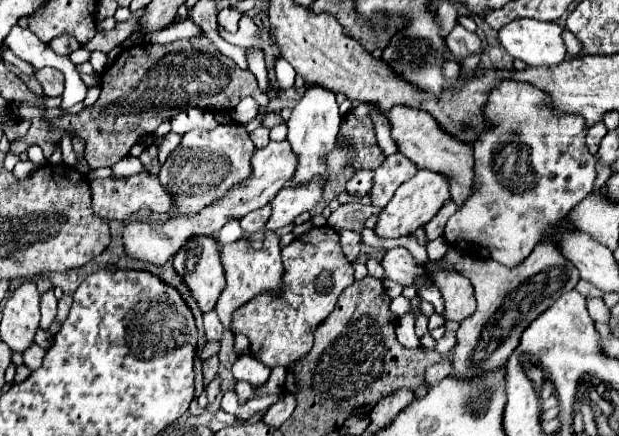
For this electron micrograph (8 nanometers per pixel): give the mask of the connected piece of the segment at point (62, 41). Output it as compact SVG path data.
M58 35L58 37L54 37L48 45L50 45L50 49L56 51L58 55L70 55L72 51L80 49L80 43L78 43L76 37L72 37L72 35Z

